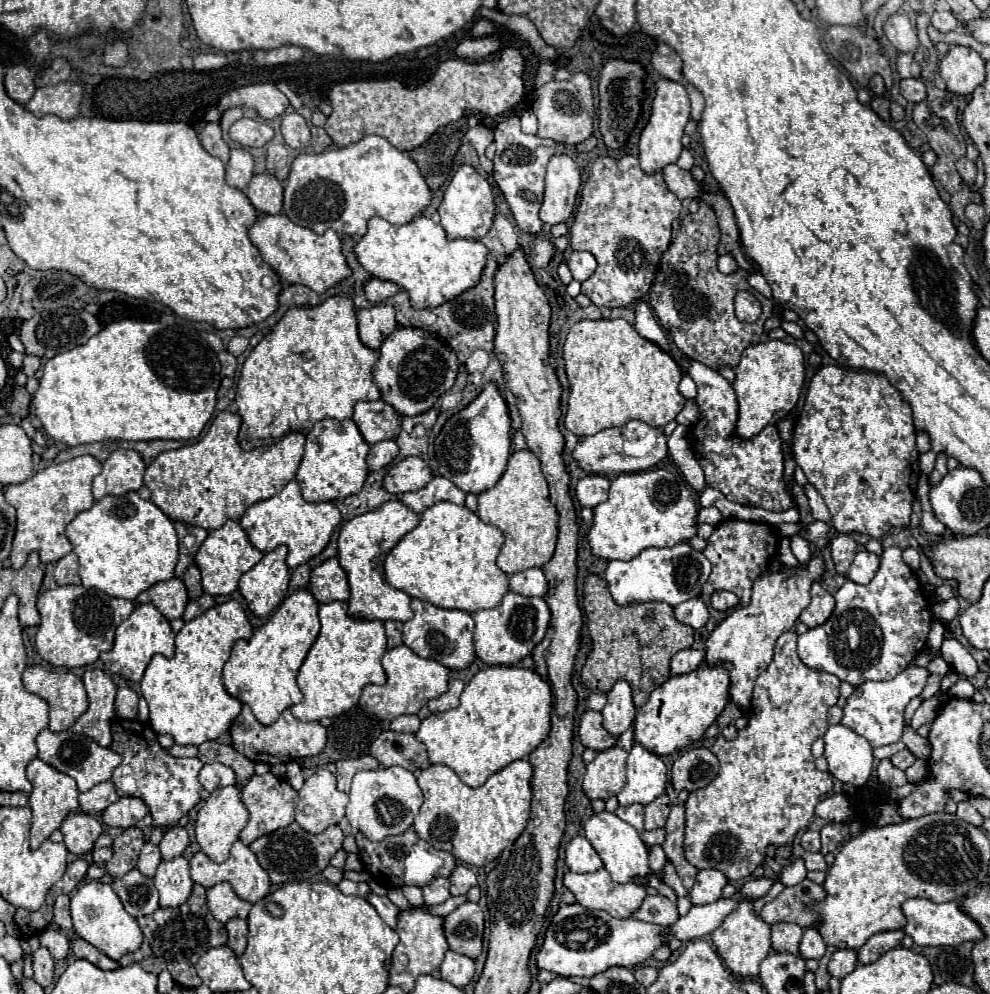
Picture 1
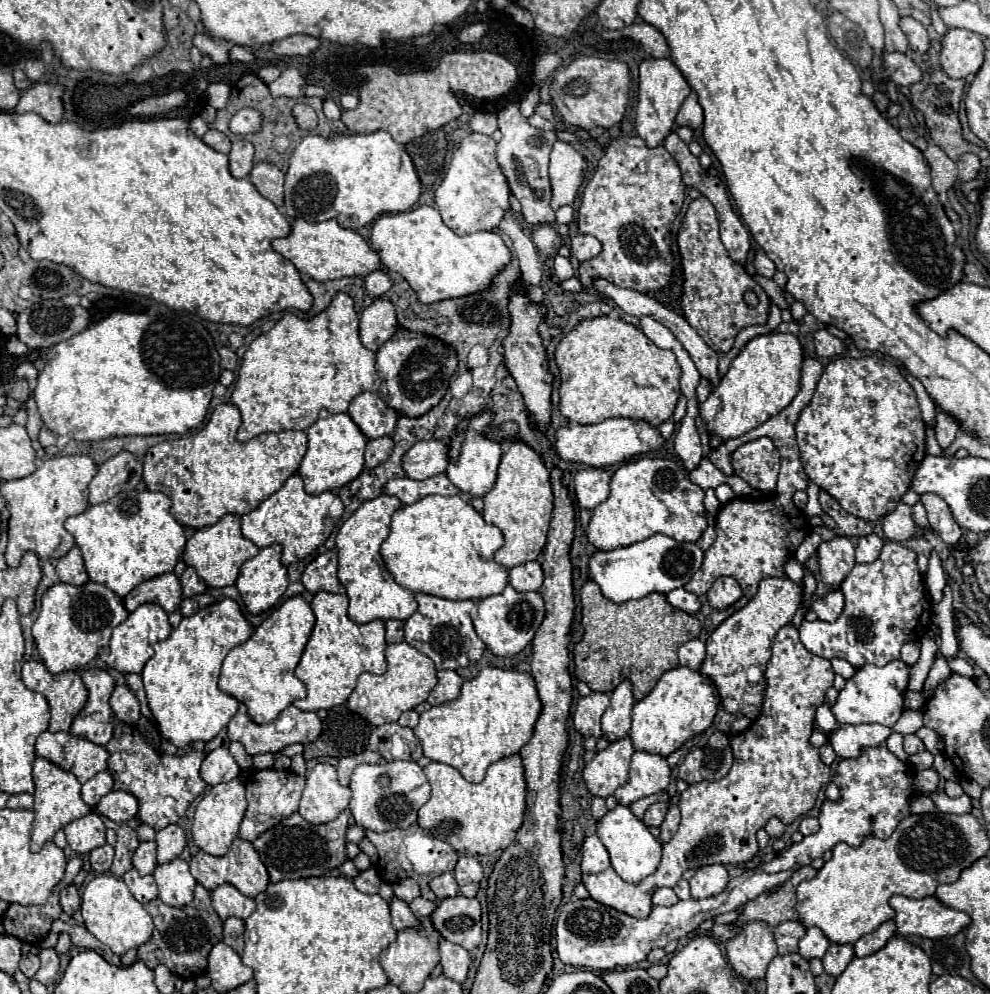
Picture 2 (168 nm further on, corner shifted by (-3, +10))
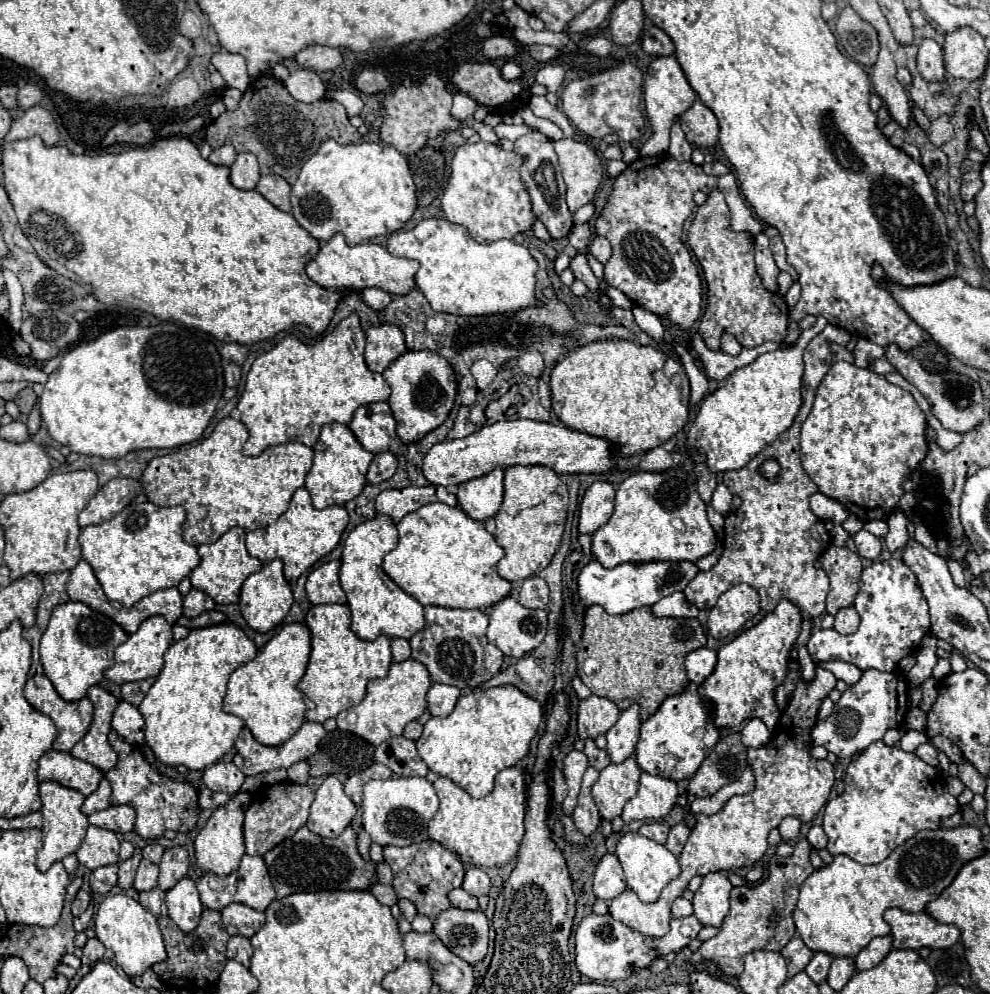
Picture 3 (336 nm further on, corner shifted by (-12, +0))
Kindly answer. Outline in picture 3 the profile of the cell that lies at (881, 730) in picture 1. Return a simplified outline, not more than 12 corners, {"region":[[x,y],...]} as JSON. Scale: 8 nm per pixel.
{"region":[[867,669],[811,739],[853,757],[909,711],[901,673]]}

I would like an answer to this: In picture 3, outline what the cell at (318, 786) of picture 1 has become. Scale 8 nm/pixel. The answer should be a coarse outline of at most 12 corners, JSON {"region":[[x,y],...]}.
{"region":[[329,775],[315,791],[307,827],[333,839],[355,803]]}

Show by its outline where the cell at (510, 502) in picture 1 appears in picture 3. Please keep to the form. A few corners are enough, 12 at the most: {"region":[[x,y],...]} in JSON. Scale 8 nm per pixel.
{"region":[[541,465],[505,469],[497,573],[543,571],[561,543],[567,487]]}

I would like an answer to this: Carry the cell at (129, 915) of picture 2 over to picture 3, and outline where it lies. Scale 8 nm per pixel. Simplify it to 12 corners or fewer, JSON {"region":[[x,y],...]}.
{"region":[[125,893],[107,895],[95,937],[139,977],[167,959],[157,919]]}

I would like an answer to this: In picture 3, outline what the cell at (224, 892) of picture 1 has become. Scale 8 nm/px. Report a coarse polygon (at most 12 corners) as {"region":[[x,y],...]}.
{"region":[[243,903],[221,911],[229,935],[253,937],[265,913]]}

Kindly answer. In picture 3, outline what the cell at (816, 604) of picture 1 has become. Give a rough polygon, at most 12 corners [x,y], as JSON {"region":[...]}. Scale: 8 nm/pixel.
{"region":[[855,607],[839,609],[835,631],[841,635],[855,633],[859,613]]}

